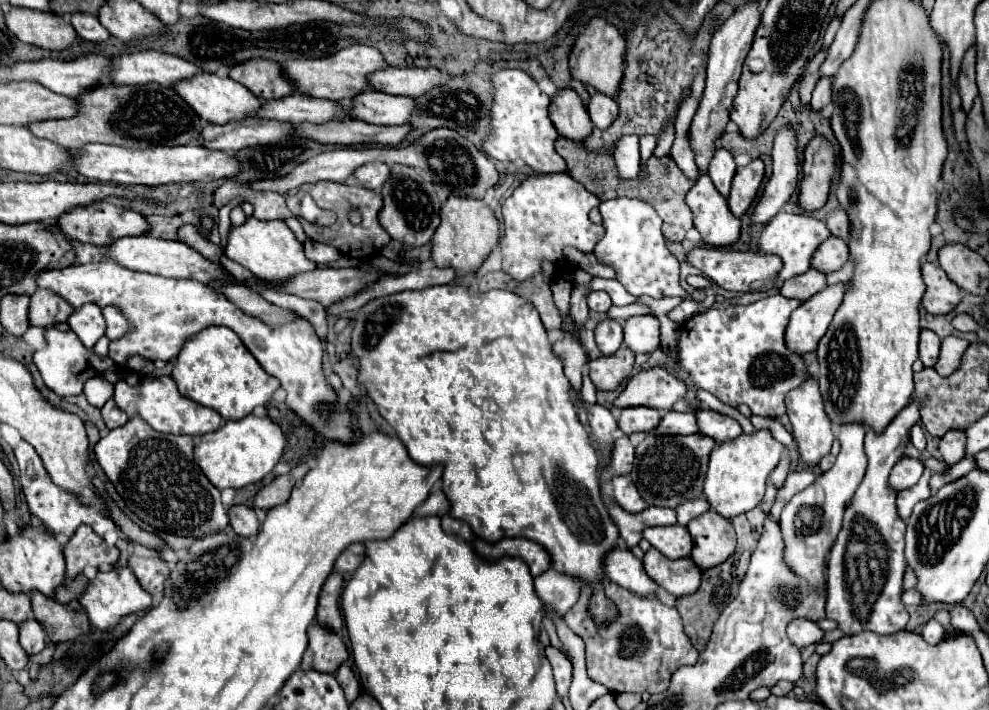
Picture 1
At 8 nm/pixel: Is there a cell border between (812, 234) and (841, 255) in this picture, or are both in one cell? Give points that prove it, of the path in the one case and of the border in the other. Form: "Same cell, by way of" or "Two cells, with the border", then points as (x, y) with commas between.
Two cells, with the border (811, 268), (811, 260), (818, 247), (828, 237), (832, 236)

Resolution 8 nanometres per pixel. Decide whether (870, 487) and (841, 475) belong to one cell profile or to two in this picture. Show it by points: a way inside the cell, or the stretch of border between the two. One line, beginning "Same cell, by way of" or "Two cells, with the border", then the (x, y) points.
Two cells, with the border (829, 556), (843, 525), (845, 506), (851, 502), (856, 489), (859, 487), (862, 479), (864, 479), (867, 469), (867, 457), (864, 451), (867, 428)

